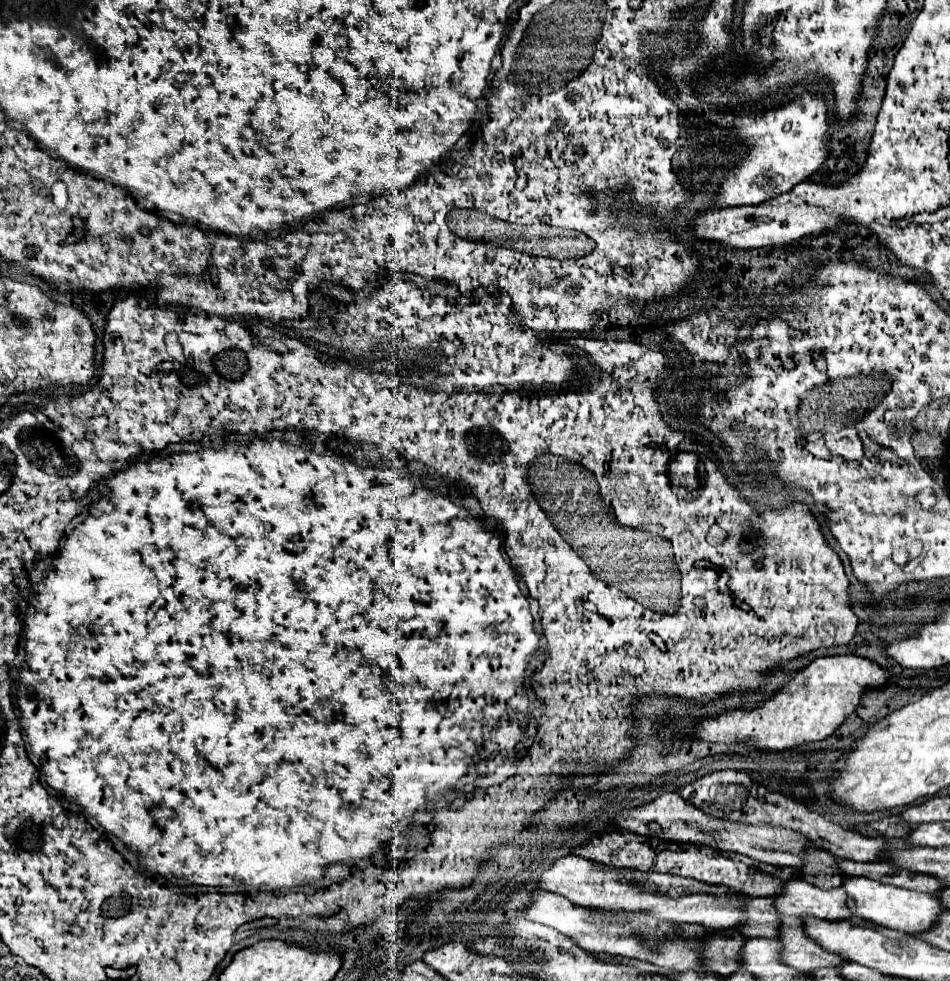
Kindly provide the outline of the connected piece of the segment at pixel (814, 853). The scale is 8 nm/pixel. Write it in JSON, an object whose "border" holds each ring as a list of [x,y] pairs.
{"border":[[[810,847],[804,859],[806,859],[806,865],[802,867],[804,881],[822,889],[834,889],[844,883],[844,873],[838,867],[838,859],[830,851]]]}

